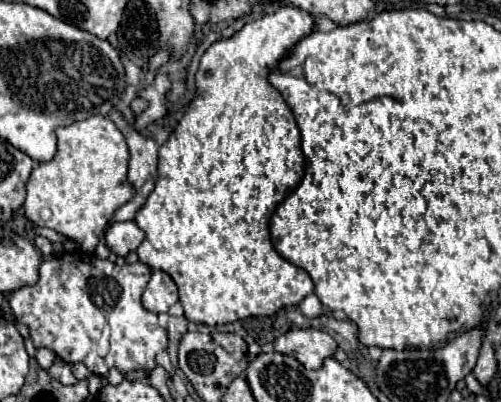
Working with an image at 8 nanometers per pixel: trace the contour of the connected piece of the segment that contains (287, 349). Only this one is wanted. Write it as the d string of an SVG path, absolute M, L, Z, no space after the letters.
M289 330L275 340L275 350L297 358L307 370L319 370L323 360L335 354L337 342L323 330Z

